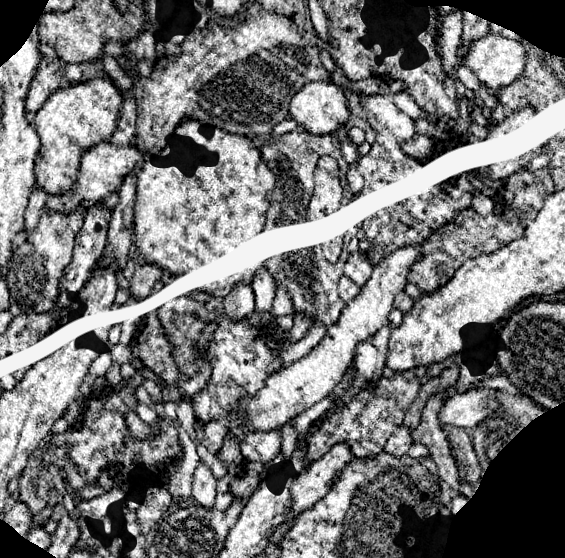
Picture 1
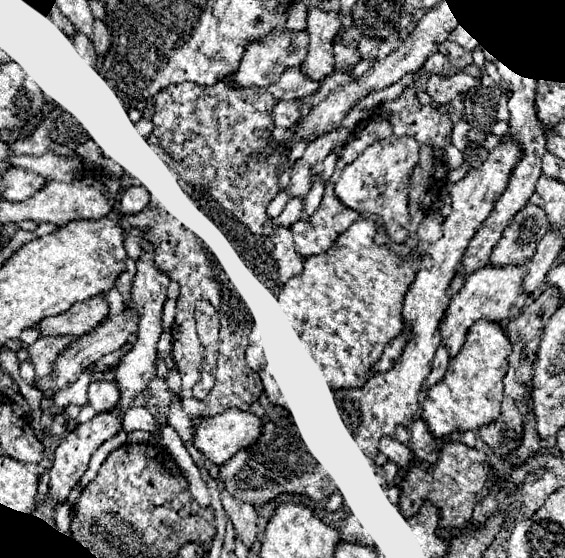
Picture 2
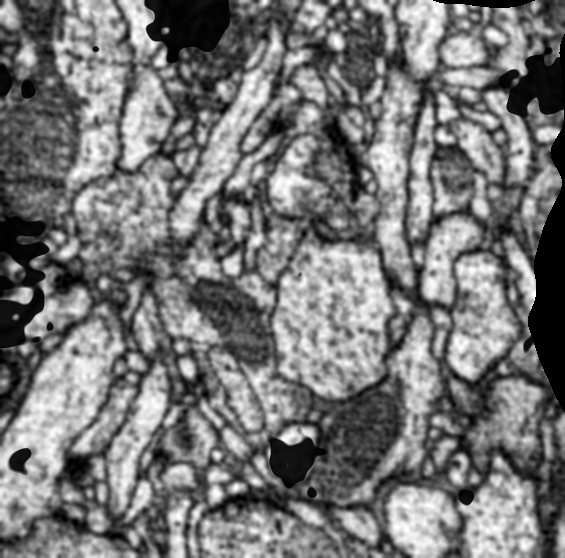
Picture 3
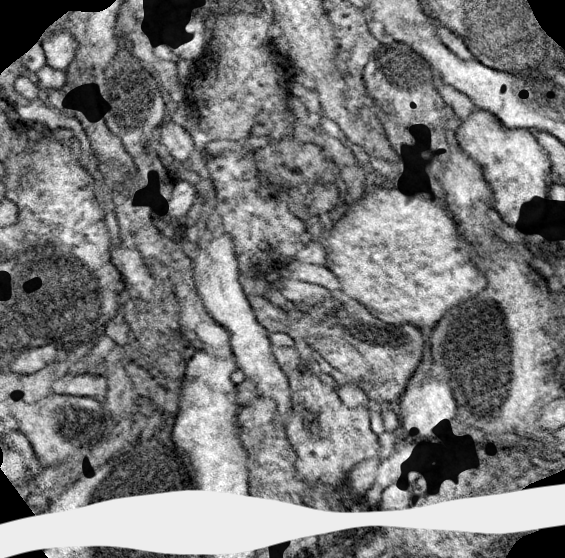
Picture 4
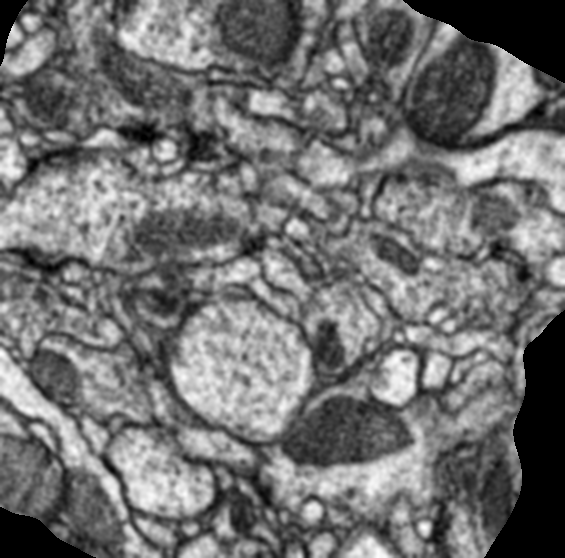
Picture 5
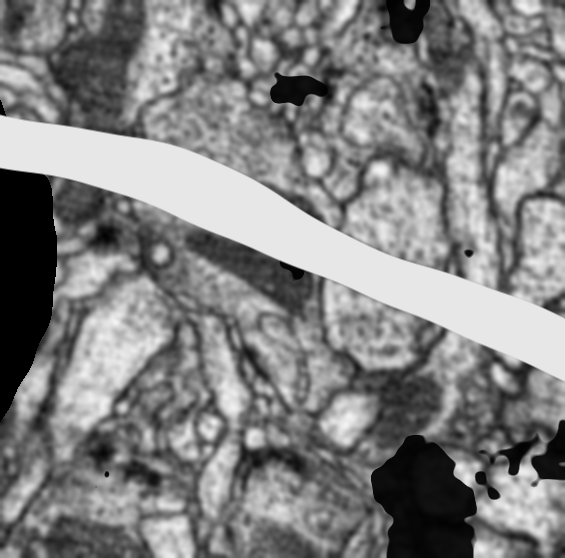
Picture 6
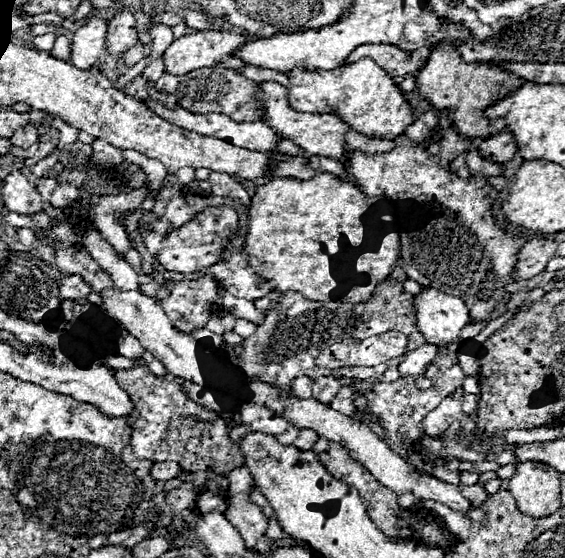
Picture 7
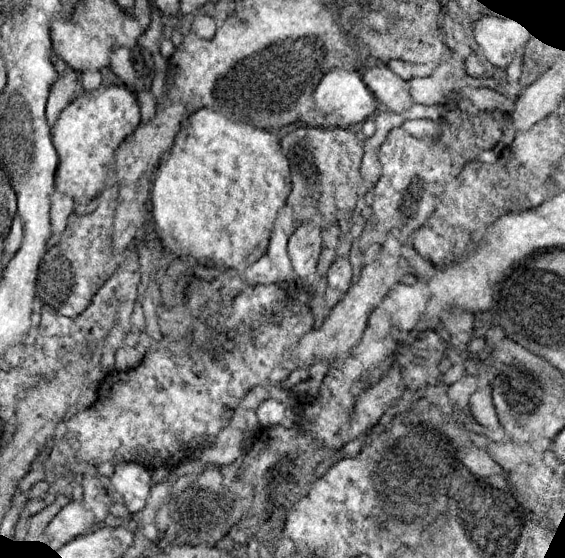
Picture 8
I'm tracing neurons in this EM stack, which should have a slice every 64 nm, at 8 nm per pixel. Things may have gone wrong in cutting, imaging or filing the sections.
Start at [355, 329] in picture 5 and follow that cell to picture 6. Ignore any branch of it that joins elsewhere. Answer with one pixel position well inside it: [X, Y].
[234, 258]

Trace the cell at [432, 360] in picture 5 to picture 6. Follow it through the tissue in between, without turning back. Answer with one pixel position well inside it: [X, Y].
[209, 427]

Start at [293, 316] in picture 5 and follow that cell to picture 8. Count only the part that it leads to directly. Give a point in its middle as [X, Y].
[284, 225]

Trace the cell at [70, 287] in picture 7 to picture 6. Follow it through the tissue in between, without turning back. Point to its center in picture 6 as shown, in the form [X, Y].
[307, 15]

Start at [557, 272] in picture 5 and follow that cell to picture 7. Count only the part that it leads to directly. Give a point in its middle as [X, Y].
[183, 355]

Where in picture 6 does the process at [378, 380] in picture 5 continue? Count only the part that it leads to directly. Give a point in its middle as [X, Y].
[351, 414]

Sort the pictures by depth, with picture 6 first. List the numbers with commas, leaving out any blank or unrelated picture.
6, 2, 3, 7, 1, 4, 8, 5

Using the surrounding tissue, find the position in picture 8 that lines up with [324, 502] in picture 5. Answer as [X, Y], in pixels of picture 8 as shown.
[219, 28]

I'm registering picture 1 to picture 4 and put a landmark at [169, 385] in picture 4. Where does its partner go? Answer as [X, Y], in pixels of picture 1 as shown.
[430, 375]

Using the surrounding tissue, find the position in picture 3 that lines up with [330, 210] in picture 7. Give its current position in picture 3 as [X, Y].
[364, 326]

